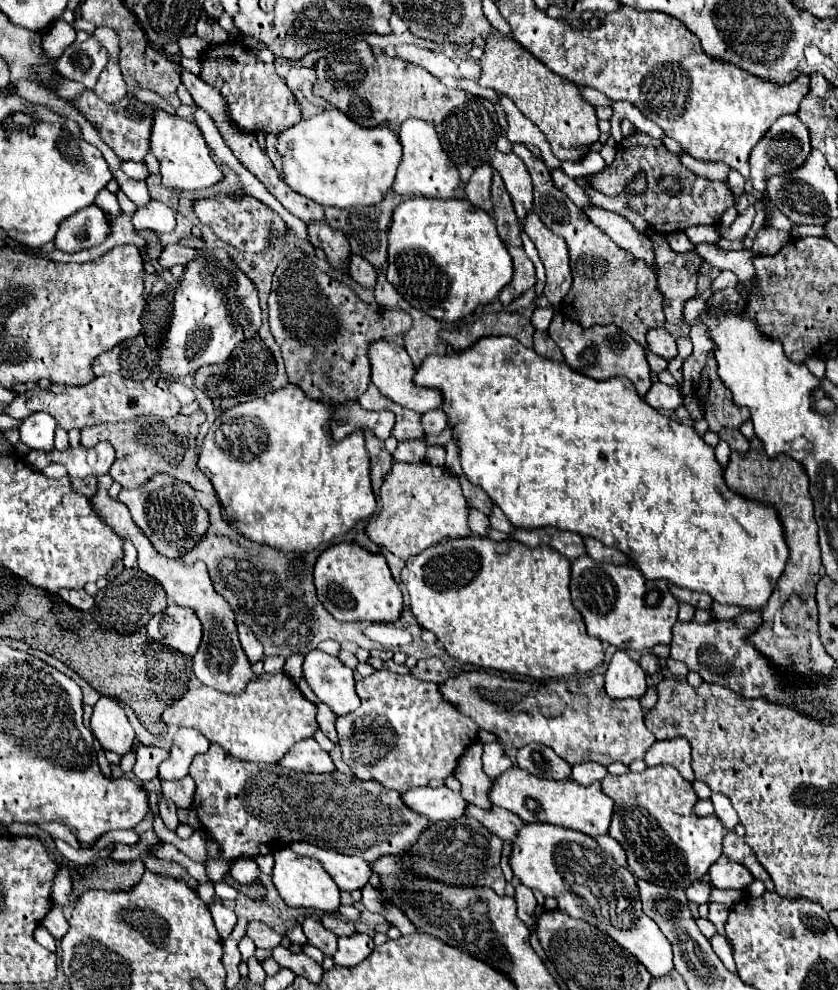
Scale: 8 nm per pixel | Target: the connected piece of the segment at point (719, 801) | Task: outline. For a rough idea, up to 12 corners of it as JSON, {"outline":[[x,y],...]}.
{"outline":[[722,794],[710,796],[714,814],[732,832],[738,824],[730,800]]}

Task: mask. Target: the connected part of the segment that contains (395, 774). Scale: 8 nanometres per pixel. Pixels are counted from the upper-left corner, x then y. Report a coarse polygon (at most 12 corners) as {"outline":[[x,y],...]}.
{"outline":[[358,680],[336,720],[360,780],[404,794],[452,776],[478,726],[438,684]]}

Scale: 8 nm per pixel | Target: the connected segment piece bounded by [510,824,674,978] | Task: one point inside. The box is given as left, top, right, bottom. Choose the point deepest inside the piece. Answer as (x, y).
(564, 864)

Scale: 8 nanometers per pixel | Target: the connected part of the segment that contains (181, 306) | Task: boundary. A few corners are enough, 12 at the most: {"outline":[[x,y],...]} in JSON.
{"outline":[[200,250],[174,296],[166,382],[228,362],[262,324],[256,286]]}

